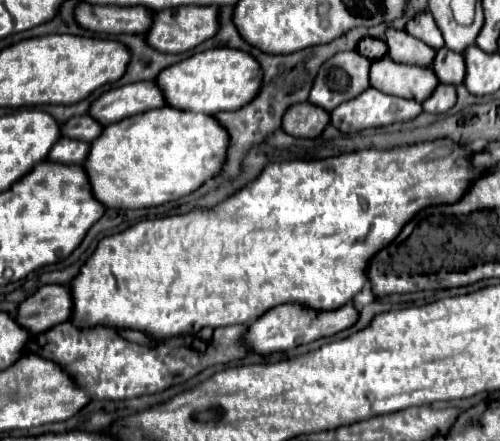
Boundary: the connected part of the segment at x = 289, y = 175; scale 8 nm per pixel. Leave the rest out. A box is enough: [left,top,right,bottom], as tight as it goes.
[70,138,484,338]

